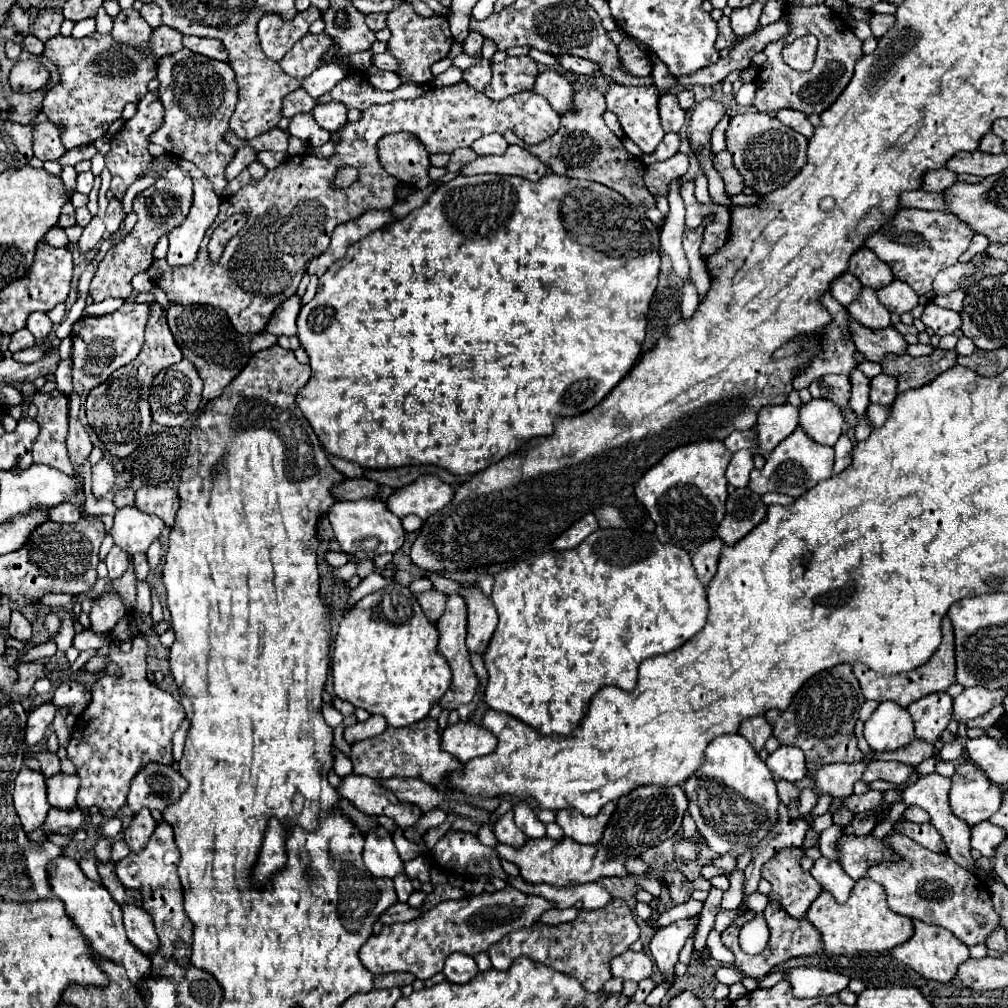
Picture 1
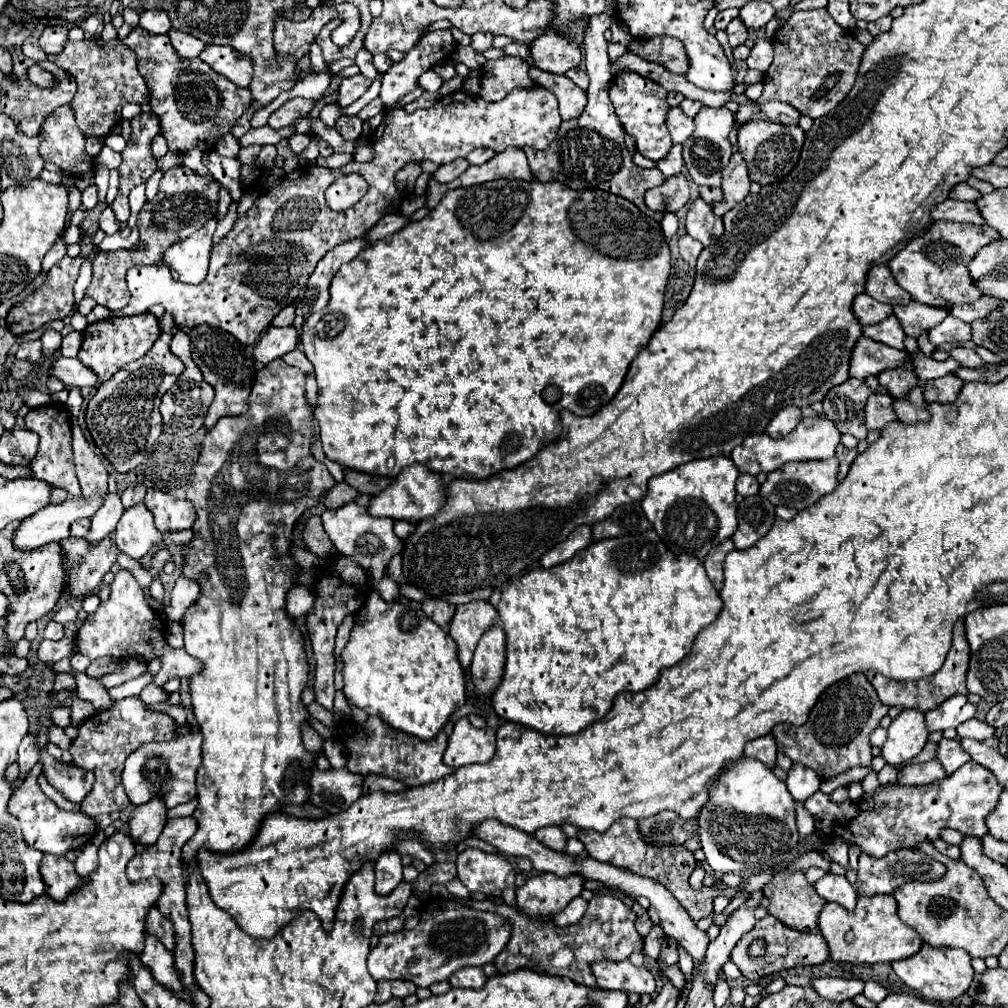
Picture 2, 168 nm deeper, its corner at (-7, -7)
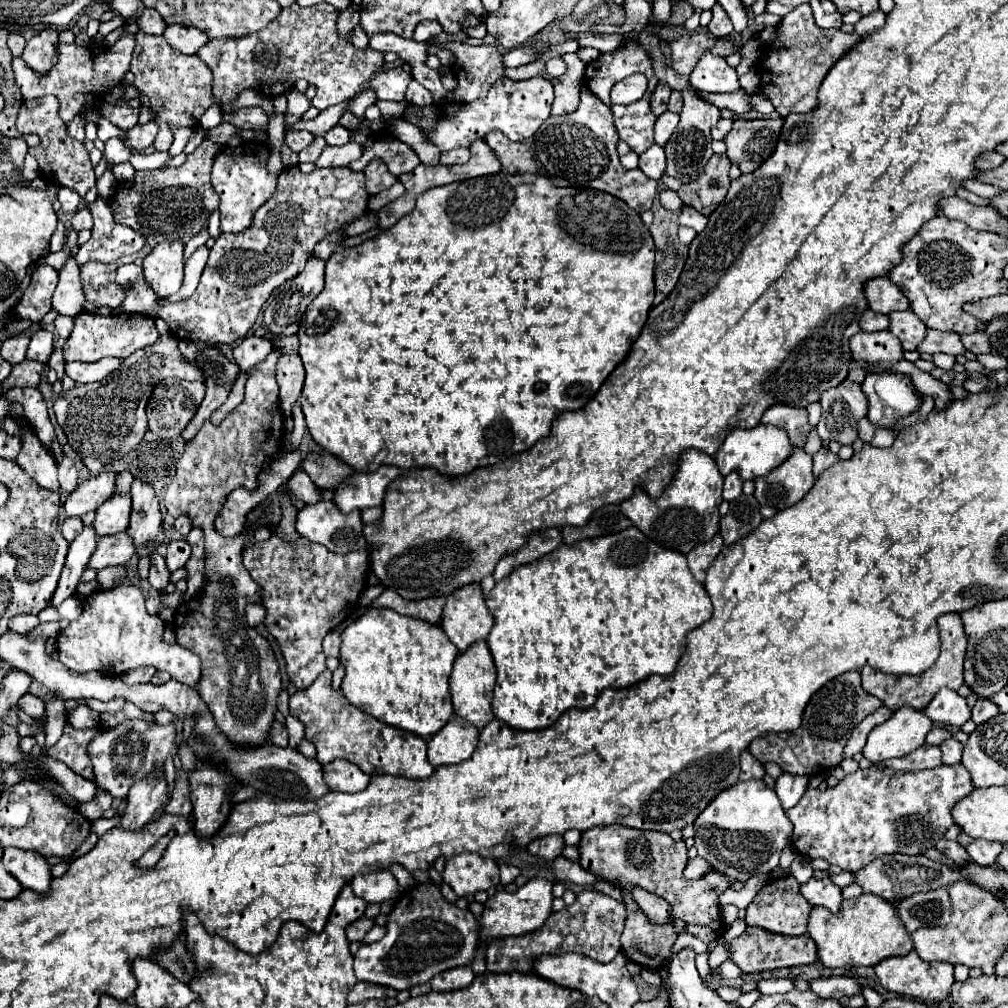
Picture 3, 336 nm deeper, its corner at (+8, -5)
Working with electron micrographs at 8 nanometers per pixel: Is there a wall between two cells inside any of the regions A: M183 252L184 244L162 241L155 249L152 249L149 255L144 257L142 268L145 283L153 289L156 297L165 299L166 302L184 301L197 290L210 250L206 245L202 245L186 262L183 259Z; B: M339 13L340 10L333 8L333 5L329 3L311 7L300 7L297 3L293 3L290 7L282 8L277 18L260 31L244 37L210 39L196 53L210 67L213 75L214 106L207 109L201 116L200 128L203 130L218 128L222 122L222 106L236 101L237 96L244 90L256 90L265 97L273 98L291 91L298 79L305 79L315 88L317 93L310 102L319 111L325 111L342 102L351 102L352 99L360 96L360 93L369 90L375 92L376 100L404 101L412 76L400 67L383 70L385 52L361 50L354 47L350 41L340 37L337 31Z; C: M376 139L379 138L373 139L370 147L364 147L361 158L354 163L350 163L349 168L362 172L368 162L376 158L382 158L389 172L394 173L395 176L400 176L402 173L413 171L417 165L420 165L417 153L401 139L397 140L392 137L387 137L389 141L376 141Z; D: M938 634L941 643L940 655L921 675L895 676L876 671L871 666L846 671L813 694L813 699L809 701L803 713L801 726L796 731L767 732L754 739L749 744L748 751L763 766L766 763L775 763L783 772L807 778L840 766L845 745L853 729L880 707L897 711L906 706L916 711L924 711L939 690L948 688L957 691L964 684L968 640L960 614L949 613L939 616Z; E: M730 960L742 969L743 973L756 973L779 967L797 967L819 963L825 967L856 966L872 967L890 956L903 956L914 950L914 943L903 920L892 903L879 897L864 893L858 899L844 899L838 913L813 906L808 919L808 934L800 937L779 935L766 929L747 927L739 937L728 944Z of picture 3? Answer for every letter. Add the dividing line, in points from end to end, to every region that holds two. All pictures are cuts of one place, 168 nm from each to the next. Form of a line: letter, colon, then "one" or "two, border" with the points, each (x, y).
A: two, border (185, 262), (183, 264), (183, 278), (180, 286), (174, 293), (164, 298)
B: one
C: one
D: two, border (860, 670), (862, 688), (874, 695), (884, 705)
E: two, border (807, 935), (816, 945), (819, 962)

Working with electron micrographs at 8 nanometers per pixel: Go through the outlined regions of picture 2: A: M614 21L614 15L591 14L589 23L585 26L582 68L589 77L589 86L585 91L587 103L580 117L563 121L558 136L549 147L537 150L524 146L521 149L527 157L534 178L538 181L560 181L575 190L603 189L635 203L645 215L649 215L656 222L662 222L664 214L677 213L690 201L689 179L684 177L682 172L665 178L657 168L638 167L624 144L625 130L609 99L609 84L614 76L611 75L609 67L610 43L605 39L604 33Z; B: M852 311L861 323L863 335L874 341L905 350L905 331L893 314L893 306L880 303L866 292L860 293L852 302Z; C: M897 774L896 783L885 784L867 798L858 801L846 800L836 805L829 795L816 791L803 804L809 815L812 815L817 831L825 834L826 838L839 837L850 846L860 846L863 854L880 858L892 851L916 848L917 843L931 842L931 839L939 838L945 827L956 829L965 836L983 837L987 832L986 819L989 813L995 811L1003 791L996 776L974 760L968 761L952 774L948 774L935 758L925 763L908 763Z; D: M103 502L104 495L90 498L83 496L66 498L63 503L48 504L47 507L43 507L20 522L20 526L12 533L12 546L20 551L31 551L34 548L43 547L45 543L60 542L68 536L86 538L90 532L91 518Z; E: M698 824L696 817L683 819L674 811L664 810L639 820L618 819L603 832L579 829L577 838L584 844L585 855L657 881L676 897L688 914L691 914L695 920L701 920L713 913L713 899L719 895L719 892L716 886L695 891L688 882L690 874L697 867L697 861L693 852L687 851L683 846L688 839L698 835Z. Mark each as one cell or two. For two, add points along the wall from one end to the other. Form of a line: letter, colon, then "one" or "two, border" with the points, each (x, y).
A: two, border (665, 178), (644, 194), (644, 203), (649, 208), (664, 213)
B: two, border (892, 314), (878, 322), (862, 326)
C: two, border (948, 776), (917, 786), (904, 786), (898, 782), (896, 783)
D: two, border (90, 518), (78, 518), (68, 529), (70, 535)
E: two, border (637, 820), (637, 830), (646, 843), (651, 843), (655, 846), (683, 845)

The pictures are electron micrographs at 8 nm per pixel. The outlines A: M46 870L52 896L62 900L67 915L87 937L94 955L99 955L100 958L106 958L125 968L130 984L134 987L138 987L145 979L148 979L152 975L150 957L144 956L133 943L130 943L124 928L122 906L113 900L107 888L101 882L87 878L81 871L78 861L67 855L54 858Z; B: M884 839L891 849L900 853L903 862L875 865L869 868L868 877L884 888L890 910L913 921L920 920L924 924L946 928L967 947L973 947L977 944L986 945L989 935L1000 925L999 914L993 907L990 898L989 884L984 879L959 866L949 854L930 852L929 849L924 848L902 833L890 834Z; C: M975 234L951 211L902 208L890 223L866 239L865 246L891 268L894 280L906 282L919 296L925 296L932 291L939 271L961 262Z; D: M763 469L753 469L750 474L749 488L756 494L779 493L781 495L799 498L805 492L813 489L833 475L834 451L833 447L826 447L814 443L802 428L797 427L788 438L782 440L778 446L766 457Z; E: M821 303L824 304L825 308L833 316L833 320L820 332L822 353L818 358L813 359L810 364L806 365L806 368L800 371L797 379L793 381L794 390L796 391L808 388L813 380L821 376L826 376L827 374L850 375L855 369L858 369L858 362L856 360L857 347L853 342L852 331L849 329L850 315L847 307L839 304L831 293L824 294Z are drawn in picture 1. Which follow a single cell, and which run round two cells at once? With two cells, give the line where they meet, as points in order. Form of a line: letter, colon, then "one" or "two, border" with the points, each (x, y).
A: one
B: one
C: one
D: one
E: one

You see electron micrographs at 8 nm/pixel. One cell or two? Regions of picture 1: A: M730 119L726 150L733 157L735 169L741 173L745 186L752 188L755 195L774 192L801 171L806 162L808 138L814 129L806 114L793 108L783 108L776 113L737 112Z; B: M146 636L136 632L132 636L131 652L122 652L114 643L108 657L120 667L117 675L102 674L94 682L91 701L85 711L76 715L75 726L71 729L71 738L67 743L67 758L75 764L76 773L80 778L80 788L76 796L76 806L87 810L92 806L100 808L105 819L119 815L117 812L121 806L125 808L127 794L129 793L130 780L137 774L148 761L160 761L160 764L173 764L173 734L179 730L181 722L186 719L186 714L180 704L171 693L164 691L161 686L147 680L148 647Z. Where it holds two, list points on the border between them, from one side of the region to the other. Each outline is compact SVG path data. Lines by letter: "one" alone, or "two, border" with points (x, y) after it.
A: two, border (773, 114), (786, 126), (791, 127), (807, 138)
B: one

